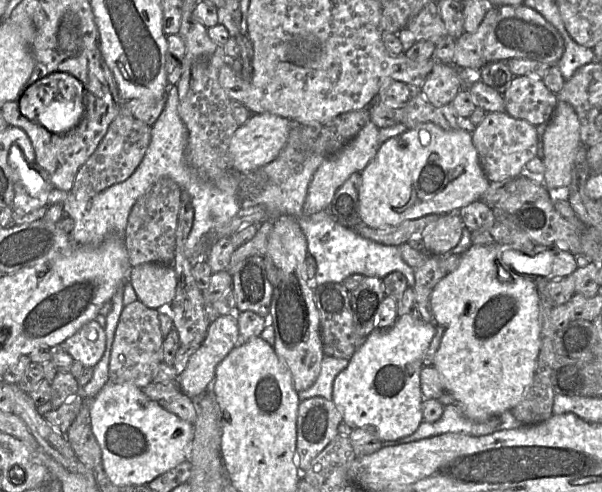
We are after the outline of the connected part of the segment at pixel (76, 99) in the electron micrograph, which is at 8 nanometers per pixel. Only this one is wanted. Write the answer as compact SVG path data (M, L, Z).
M53 72L25 87L18 99L20 112L29 120L54 132L75 127L85 110L81 82L66 72Z

